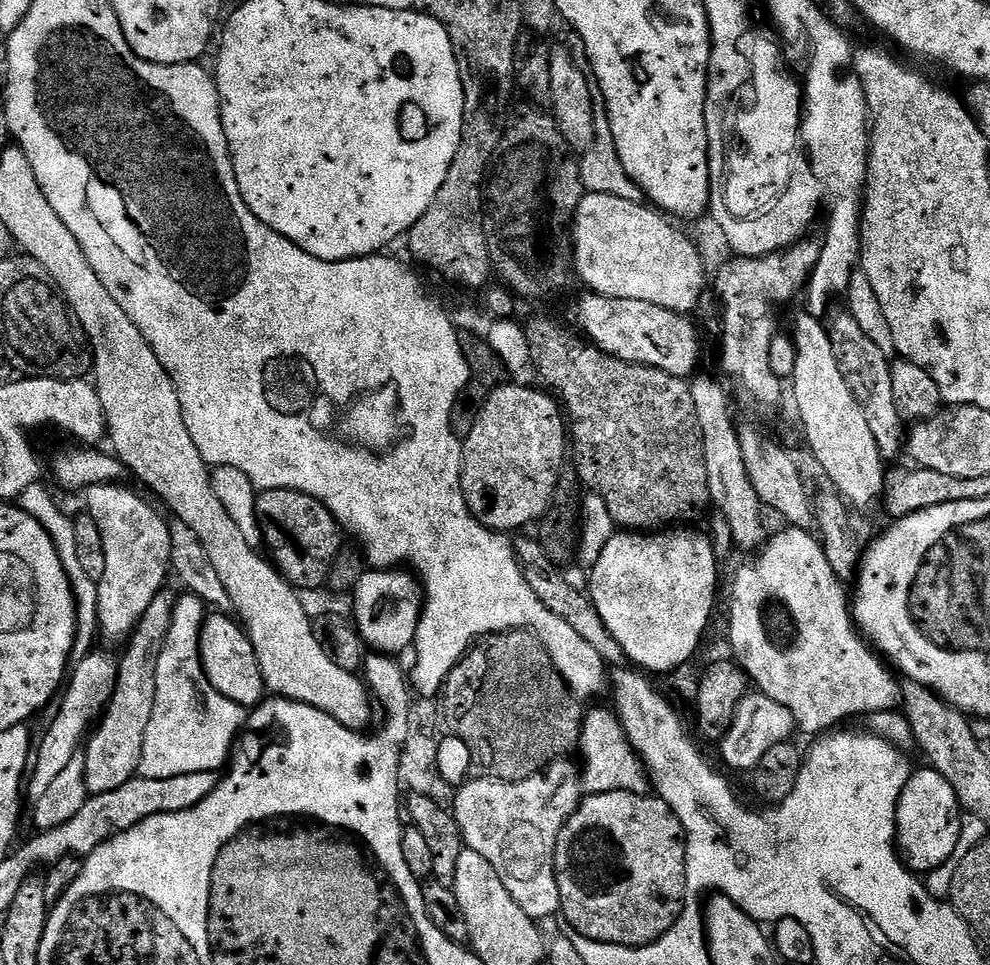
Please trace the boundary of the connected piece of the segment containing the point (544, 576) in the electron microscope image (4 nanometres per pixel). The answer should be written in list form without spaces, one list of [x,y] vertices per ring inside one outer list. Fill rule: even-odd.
[[[517,539],[514,547],[516,560],[520,563],[520,569],[530,586],[530,590],[534,590],[534,594],[538,594],[538,598],[546,605],[548,611],[556,619],[566,622],[570,626],[570,630],[575,630],[578,638],[582,638],[582,642],[590,642],[590,646],[594,646],[594,650],[598,650],[605,665],[623,665],[626,657],[622,646],[618,646],[618,642],[614,642],[610,630],[606,630],[606,626],[591,599],[585,593],[574,590],[573,587],[566,584],[557,568],[552,566],[539,552],[539,543],[535,539],[520,541]]]

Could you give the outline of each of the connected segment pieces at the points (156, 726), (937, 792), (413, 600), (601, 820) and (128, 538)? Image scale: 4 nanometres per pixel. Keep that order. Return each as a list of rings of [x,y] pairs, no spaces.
[[[184,594],[177,599],[176,608],[172,611],[171,628],[156,663],[155,710],[150,726],[146,726],[140,759],[139,775],[146,778],[219,773],[229,763],[234,745],[245,727],[245,709],[210,686],[201,666],[199,649],[190,650],[184,644],[186,632],[199,633],[205,619],[206,606],[199,597]]]
[[[924,766],[921,772],[913,771],[909,775],[896,807],[896,842],[905,865],[913,873],[932,872],[942,867],[952,855],[957,855],[960,816],[959,800],[942,774],[931,766]]]
[[[368,570],[357,582],[354,627],[361,641],[380,654],[397,654],[413,647],[422,611],[422,585],[408,570]]]
[[[594,793],[585,795],[577,808],[572,809],[568,821],[562,826],[562,830],[556,839],[556,881],[558,882],[558,894],[560,895],[560,912],[568,919],[568,924],[575,935],[585,936],[591,940],[597,940],[603,944],[620,944],[623,948],[641,948],[654,943],[662,938],[674,926],[684,909],[688,887],[686,886],[686,837],[684,828],[678,822],[678,818],[670,810],[665,800],[655,794],[639,796],[636,793]]]
[[[117,482],[88,489],[86,512],[98,522],[102,547],[106,549],[106,574],[96,584],[99,635],[124,642],[136,631],[142,614],[146,614],[146,606],[165,587],[164,579],[170,576],[172,560],[169,521],[160,517],[151,499],[143,500],[134,489],[122,485]]]

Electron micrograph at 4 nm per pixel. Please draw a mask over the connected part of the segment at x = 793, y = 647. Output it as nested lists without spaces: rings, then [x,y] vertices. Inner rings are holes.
[[[787,530],[788,532],[780,532],[771,536],[763,543],[761,550],[753,566],[746,566],[740,569],[732,584],[730,592],[730,606],[728,608],[728,638],[730,640],[731,655],[737,664],[745,671],[749,681],[757,688],[757,691],[763,693],[764,696],[770,698],[774,702],[784,704],[792,712],[792,716],[796,720],[796,728],[804,732],[816,732],[815,734],[824,734],[829,730],[835,729],[843,720],[848,720],[851,716],[864,716],[874,712],[891,712],[901,703],[902,692],[891,676],[888,674],[889,669],[882,663],[881,657],[862,639],[861,633],[858,631],[850,611],[849,597],[844,597],[841,581],[830,568],[830,563],[823,552],[822,543],[815,536],[810,536],[810,532],[806,530]],[[772,602],[781,602],[781,604],[790,612],[794,628],[797,632],[794,640],[785,649],[780,643],[770,640],[770,634],[766,630],[766,608]]]

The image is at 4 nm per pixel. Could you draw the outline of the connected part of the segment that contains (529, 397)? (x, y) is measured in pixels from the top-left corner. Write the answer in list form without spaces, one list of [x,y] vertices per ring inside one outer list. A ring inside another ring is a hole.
[[[505,382],[499,388],[491,389],[487,393],[488,401],[480,408],[480,413],[476,416],[476,421],[472,424],[472,429],[468,432],[468,437],[463,437],[464,461],[462,462],[462,474],[460,475],[460,485],[464,491],[464,501],[468,504],[473,518],[485,528],[492,529],[493,532],[501,534],[512,534],[515,528],[524,528],[528,523],[539,521],[544,513],[548,511],[558,492],[560,484],[560,473],[566,464],[566,420],[562,415],[562,408],[559,403],[547,391],[539,392],[536,388],[523,388],[520,384]]]

